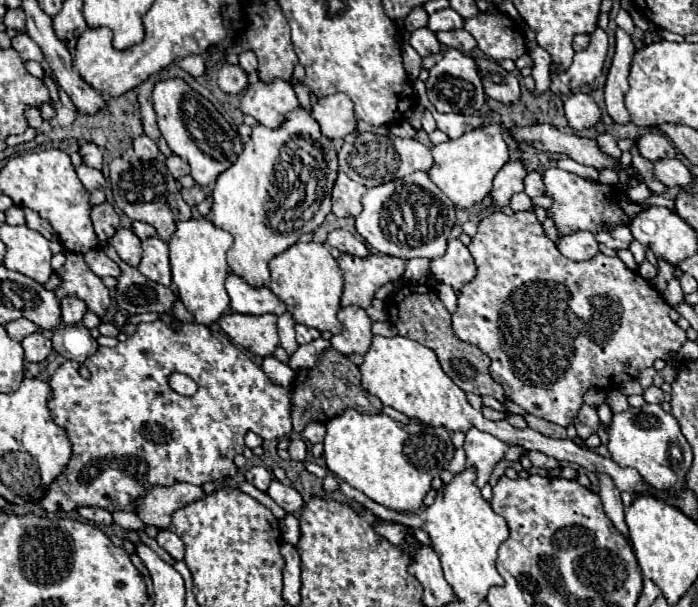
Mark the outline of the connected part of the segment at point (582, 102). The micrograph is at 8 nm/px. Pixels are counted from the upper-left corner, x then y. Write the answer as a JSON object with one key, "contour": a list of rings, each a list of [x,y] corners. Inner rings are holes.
{"contour":[[[579,91],[565,99],[565,117],[571,129],[581,131],[581,129],[597,125],[601,119],[601,111],[591,95]]]}

